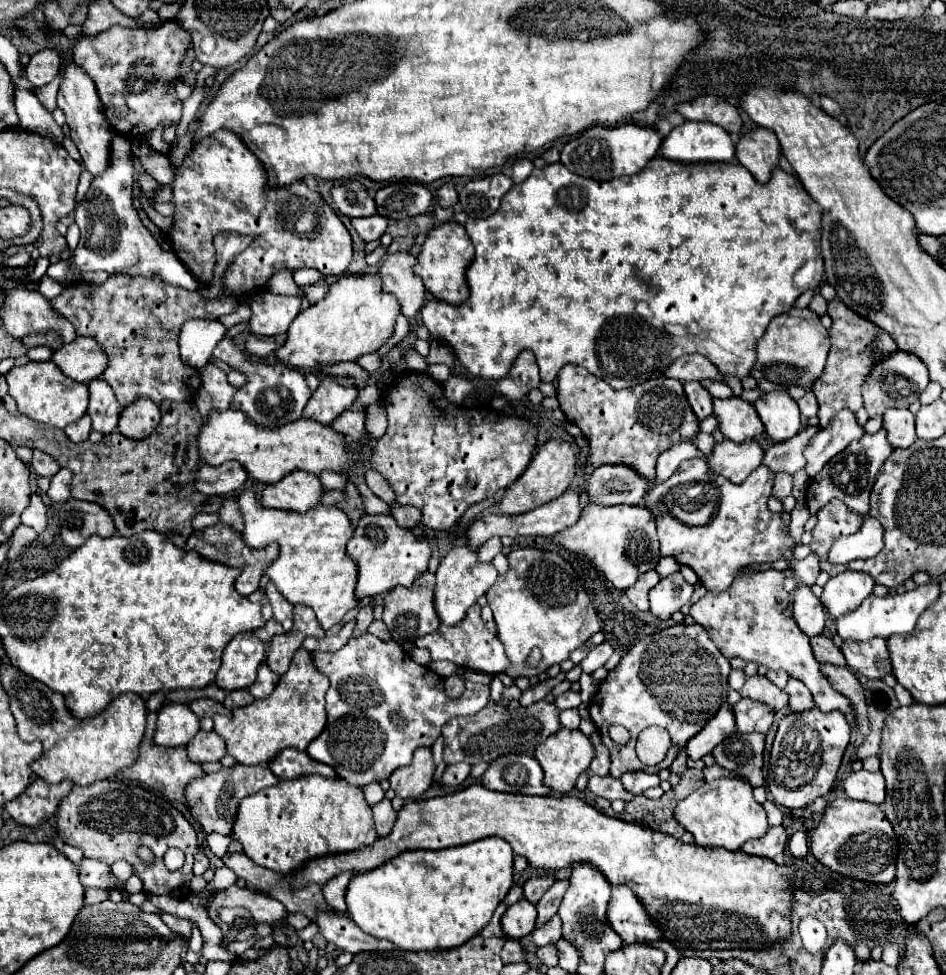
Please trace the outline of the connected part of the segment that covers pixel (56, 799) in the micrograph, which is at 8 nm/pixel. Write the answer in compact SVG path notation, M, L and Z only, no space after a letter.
M35 779L25 793L15 801L5 805L7 813L21 825L37 827L43 819L57 813L61 799L71 791L71 781L61 781L59 785L47 785L43 779Z

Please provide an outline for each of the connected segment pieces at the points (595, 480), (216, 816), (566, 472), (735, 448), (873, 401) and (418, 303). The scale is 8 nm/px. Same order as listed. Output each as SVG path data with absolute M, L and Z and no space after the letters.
M601 465L591 473L587 493L601 505L641 505L647 481L627 465Z
M267 765L223 767L217 773L209 773L209 775L195 779L195 781L189 781L189 785L185 789L185 799L187 799L187 807L189 807L191 817L201 825L205 835L209 835L211 831L221 833L221 835L229 835L227 825L233 823L241 799L251 793L257 793L259 789L265 789L265 787L271 787L277 783L279 783L279 779L267 769Z
M549 439L539 449L533 461L529 463L527 471L511 485L507 487L503 499L499 501L499 509L503 515L521 515L527 513L539 505L545 505L547 501L559 497L573 481L577 471L577 453L569 441L563 439Z
M723 439L715 443L711 455L707 457L707 465L713 473L727 477L733 483L741 483L761 465L763 447L757 441L745 441L743 445L735 445L735 441Z
M899 349L891 357L885 357L883 361L871 367L869 377L865 377L861 385L863 407L869 413L869 417L883 415L891 407L909 407L911 403L919 399L927 383L929 383L929 375L927 375L927 367L923 365L923 361L919 361L919 357L915 357L913 353L903 353Z
M393 253L389 255L379 273L383 279L383 289L393 293L401 303L401 313L411 319L425 305L425 287L423 281L413 273L413 265L417 265L417 257L411 253Z

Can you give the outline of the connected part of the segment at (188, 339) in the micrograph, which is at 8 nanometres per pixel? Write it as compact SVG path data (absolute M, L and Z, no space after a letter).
M193 319L183 323L183 329L179 333L179 351L183 363L191 365L193 369L205 367L223 335L225 327L219 321Z

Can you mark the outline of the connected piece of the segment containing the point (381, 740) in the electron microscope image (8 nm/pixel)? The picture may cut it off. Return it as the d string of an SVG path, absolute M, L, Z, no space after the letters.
M371 633L353 637L339 651L315 651L315 667L329 677L331 687L327 691L327 725L325 731L307 745L309 757L327 763L335 773L351 785L365 787L375 781L389 779L389 775L403 765L409 765L413 751L419 747L431 747L441 735L441 727L457 715L475 715L489 701L489 687L483 683L469 683L459 699L451 699L443 691L443 679L431 669L417 665L395 641L381 641Z

